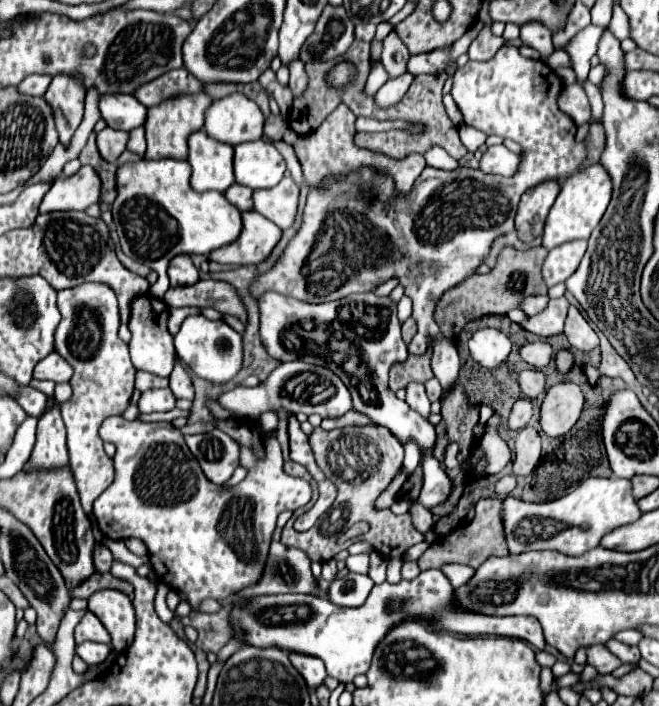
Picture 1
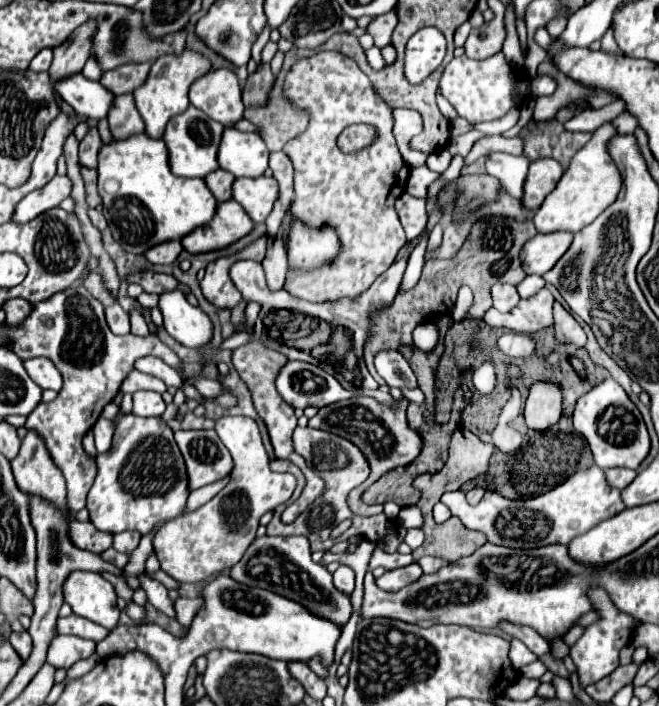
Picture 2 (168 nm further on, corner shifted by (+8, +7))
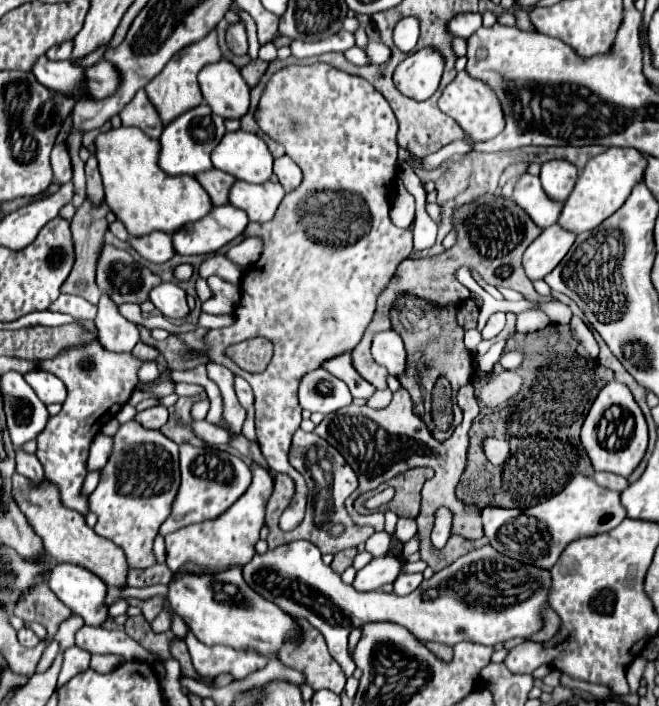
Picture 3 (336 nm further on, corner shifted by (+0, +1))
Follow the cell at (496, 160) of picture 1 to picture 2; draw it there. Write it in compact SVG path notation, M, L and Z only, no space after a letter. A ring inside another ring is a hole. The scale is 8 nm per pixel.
M491 152L485 160L485 168L487 168L487 174L501 180L503 190L509 192L513 198L519 198L523 194L523 180L529 168L529 160L525 156Z

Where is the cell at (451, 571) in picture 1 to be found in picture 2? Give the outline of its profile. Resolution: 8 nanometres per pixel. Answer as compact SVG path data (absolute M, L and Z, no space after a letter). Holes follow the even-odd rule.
M429 556L429 558L421 558L419 564L421 564L421 568L423 568L425 574L435 574L435 572L439 572L443 566L447 566L449 562L447 562L447 560L441 560L441 558Z

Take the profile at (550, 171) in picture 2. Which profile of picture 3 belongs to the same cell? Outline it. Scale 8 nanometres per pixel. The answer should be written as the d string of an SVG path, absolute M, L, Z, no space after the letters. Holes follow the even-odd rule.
M549 160L541 166L543 190L551 194L553 200L565 202L577 182L577 166L569 160Z

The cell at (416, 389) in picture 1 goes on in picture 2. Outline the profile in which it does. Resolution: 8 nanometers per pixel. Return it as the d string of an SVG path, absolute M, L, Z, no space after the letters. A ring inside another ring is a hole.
M391 350L379 352L375 356L375 368L391 388L399 388L399 390L417 388L417 376L413 374L409 362L399 352L391 352Z

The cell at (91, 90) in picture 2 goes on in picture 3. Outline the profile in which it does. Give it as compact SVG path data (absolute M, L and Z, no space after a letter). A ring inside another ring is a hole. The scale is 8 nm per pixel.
M43 56L37 58L35 66L31 66L31 72L43 86L61 92L63 96L75 98L77 94L81 94L85 86L85 78L83 78L85 68L73 66L69 60L49 62L47 56Z

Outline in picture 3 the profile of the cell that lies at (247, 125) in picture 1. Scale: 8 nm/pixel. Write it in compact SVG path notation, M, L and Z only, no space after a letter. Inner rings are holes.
M225 58L199 72L199 86L209 108L225 120L239 120L249 108L249 86L239 68Z

